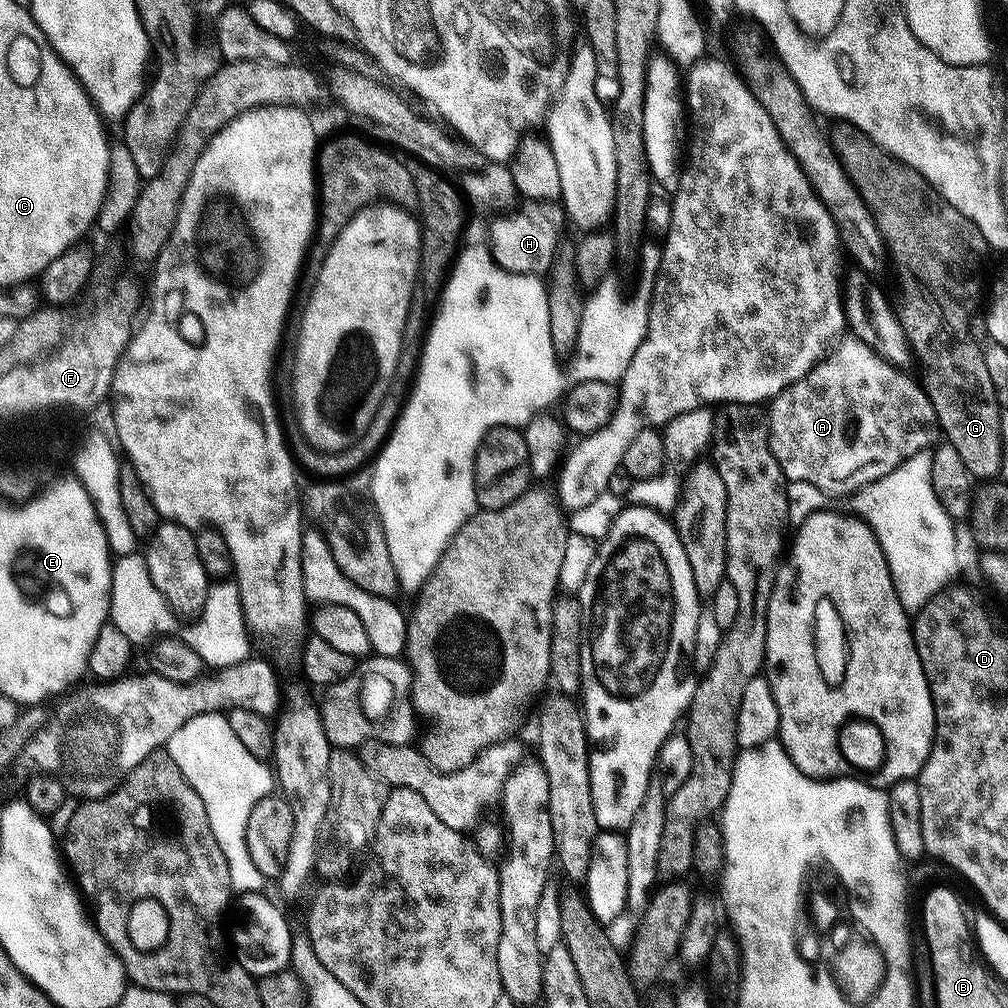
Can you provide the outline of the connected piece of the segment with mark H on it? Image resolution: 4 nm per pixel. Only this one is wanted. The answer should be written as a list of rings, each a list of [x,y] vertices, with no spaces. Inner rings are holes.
[[[524,200],[521,205],[517,212],[508,212],[489,226],[487,247],[496,265],[507,272],[547,273],[560,243],[559,231],[566,224],[566,213],[559,203],[547,200]]]

